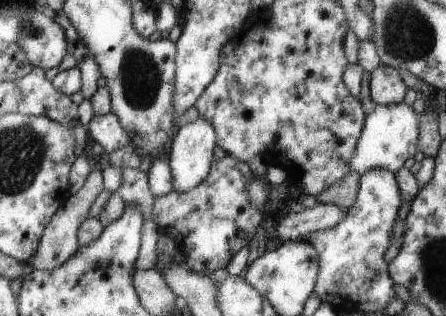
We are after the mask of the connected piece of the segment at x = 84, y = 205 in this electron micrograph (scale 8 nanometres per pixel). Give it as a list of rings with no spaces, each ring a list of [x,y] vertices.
[[[98,165],[92,167],[90,175],[86,179],[84,186],[74,195],[66,196],[65,201],[61,204],[61,209],[57,210],[57,215],[52,219],[45,230],[44,237],[41,240],[40,249],[32,258],[29,258],[28,263],[34,269],[54,270],[59,266],[68,262],[80,250],[79,228],[81,224],[90,218],[90,209],[93,204],[104,193],[103,189],[103,172]]]

